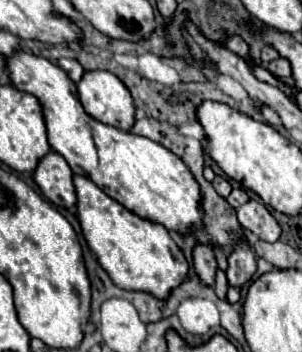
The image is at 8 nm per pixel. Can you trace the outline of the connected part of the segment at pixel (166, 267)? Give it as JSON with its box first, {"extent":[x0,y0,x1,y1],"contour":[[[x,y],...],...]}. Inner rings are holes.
{"extent":[75,176,189,298],"contour":[[[75,176],[75,188],[77,216],[83,228],[83,236],[99,264],[119,288],[141,290],[153,294],[155,298],[169,298],[169,290],[173,290],[173,286],[181,286],[181,282],[189,278],[189,264],[185,254],[163,226],[141,220],[125,206],[111,200],[85,176]]]}

